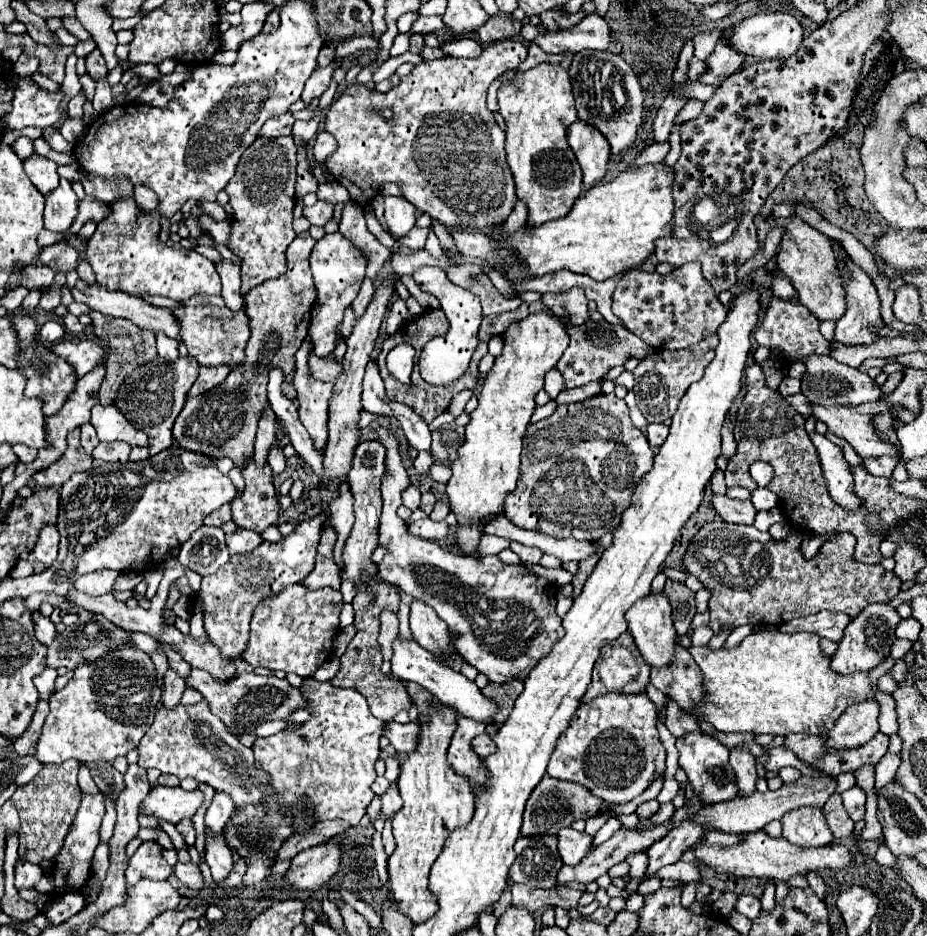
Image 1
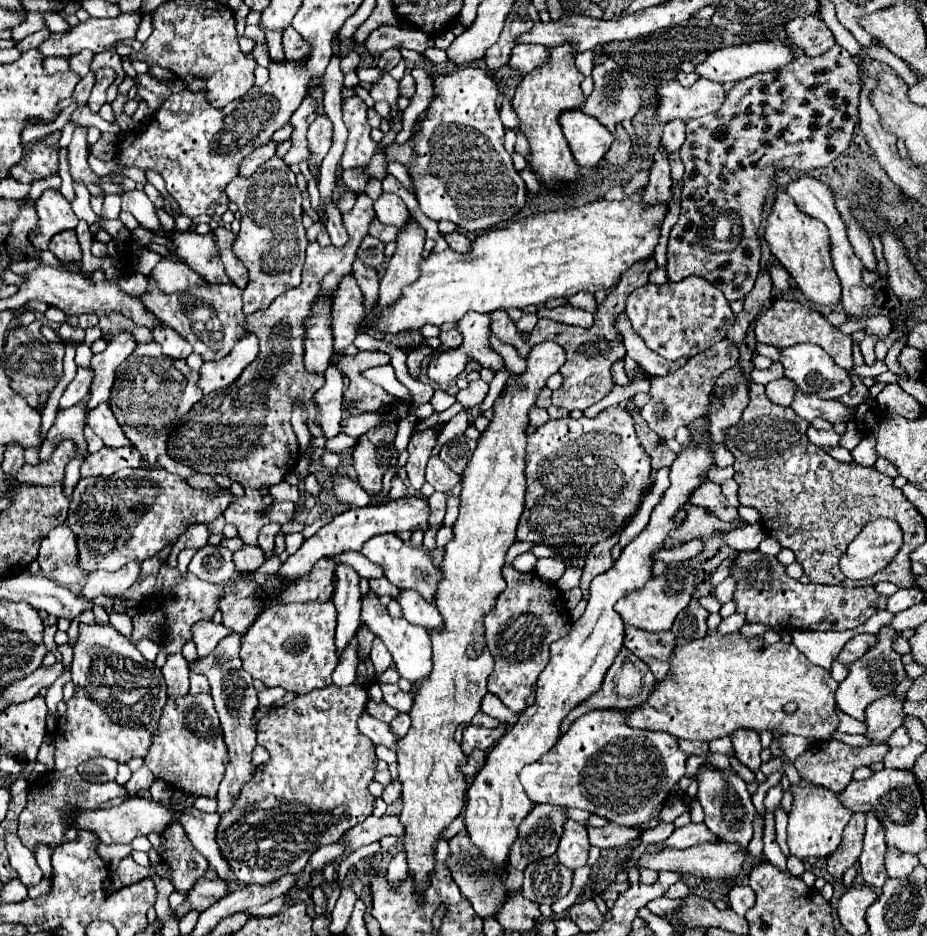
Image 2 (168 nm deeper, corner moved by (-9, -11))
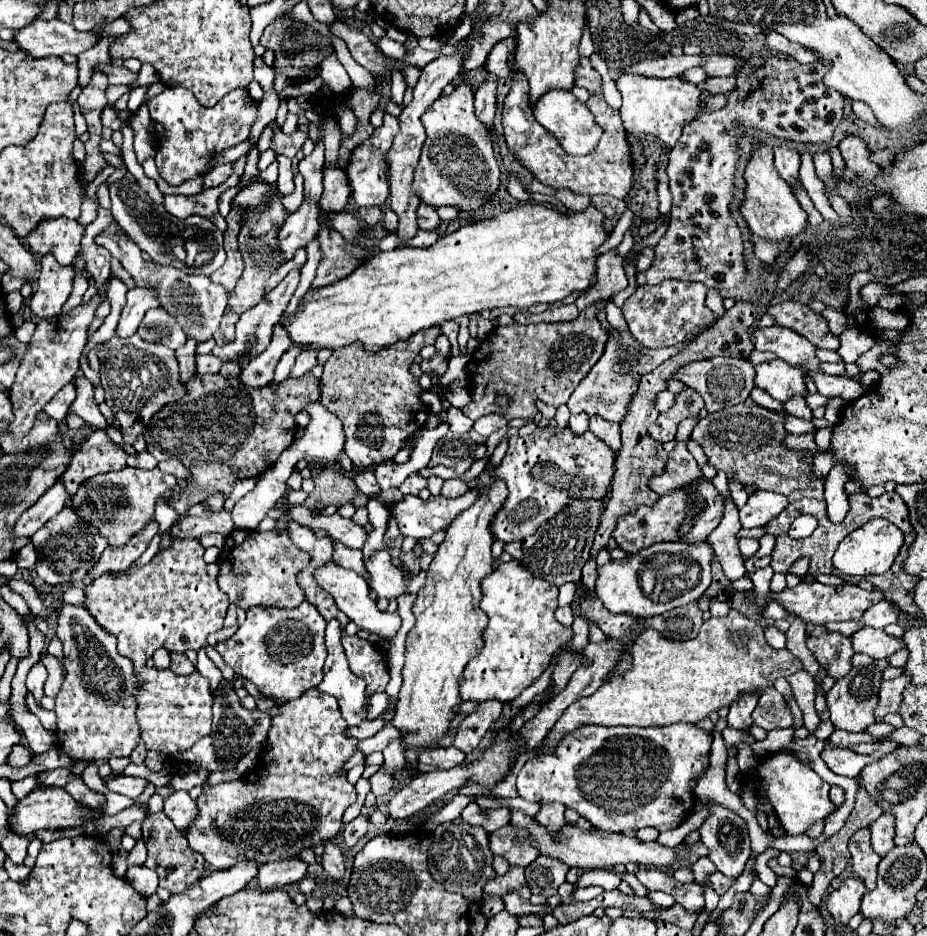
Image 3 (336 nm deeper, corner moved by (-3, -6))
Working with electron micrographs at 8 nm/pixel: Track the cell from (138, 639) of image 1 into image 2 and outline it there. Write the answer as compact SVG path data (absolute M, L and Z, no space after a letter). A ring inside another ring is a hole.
M108 607L106 613L108 613L108 617L110 617L110 625L112 625L116 631L120 631L120 633L126 635L126 637L132 635L132 619L130 619L130 615L126 615L126 613L116 613L112 607Z

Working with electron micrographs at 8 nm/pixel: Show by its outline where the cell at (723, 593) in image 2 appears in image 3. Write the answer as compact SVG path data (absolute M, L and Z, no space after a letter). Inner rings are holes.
M718 472L716 478L712 480L712 484L716 486L716 490L724 498L724 518L722 518L720 526L708 536L708 542L714 546L714 552L718 556L718 562L722 564L724 576L732 582L732 580L738 580L746 574L744 560L738 550L738 538L736 538L736 532L742 528L738 522L738 506L730 498L726 474Z

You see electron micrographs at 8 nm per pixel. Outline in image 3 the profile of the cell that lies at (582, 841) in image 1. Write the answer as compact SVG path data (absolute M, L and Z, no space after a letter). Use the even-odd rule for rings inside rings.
M558 802L552 804L542 804L540 812L534 816L534 820L542 826L546 826L546 830L550 830L550 834L558 834L558 830L562 826L566 826L566 818L564 818L564 806Z

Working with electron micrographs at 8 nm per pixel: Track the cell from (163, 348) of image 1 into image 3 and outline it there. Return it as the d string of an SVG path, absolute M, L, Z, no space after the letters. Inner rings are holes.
M154 308L146 312L138 336L154 344L168 346L172 350L178 350L178 346L186 344L186 334L164 308Z

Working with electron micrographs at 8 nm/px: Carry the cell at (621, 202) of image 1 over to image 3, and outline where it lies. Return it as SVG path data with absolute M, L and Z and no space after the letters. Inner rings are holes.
M526 204L526 206L520 206L520 208L514 208L514 210L508 210L508 212L502 212L500 216L496 218L488 218L488 220L480 220L480 222L474 222L474 224L466 224L462 228L458 228L456 232L440 238L436 244L432 244L430 248L408 248L408 246L398 246L396 250L392 252L378 252L374 258L362 262L350 276L342 278L340 282L334 282L330 286L324 286L324 288L318 288L318 290L310 290L302 300L300 300L300 308L294 316L290 316L286 320L286 330L288 330L288 336L292 342L296 344L302 344L302 346L308 346L308 348L340 348L340 346L348 346L356 340L360 340L364 344L364 348L368 352L376 352L384 346L390 346L394 344L396 340L404 340L404 338L410 338L412 334L416 334L418 330L426 330L430 326L438 326L442 320L454 320L458 316L464 316L464 314L474 314L474 312L484 312L484 310L494 310L494 308L504 308L504 306L514 306L518 310L528 310L530 306L538 306L538 304L550 304L550 302L556 302L556 300L564 300L566 296L570 294L576 294L584 288L588 288L596 276L596 260L598 260L598 254L596 250L608 242L610 238L610 230L608 226L604 224L606 216L604 212L600 212L598 208L594 206L588 206L584 212L560 212L556 208L550 208L550 206L544 206L544 204Z

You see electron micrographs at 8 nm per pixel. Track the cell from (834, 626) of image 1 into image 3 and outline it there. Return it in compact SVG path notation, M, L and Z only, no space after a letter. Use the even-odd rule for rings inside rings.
M866 626L860 628L850 638L852 638L852 646L854 646L856 652L868 654L874 660L888 658L888 656L892 656L896 650L900 650L904 646L904 640L892 638L884 630L870 628L870 626L868 628Z

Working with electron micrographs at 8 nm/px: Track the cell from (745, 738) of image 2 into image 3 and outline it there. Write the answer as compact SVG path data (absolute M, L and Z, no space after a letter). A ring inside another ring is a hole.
M742 694L742 696L730 706L730 712L728 712L728 726L730 726L730 728L742 730L742 732L750 732L750 726L754 724L754 722L752 722L752 710L756 708L758 696L760 696L760 694Z

